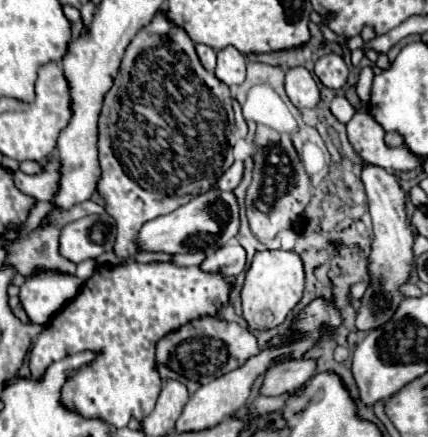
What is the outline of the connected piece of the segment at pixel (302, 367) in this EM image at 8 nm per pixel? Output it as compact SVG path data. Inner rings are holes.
M291 360L277 364L265 372L261 394L281 396L285 392L295 392L313 376L315 364L309 360Z

